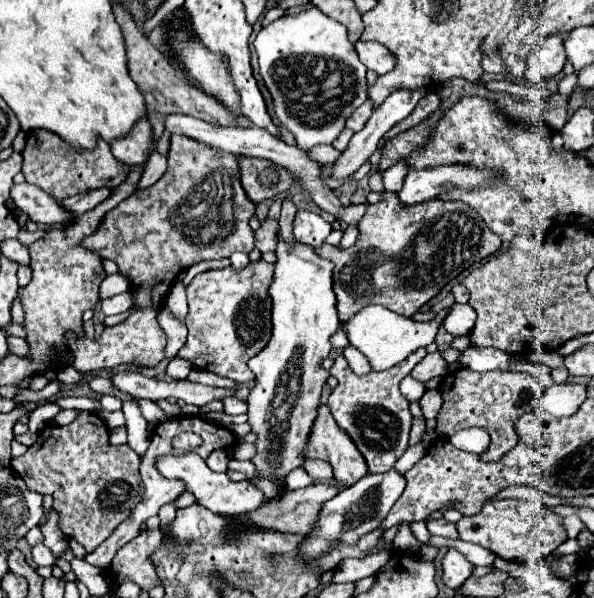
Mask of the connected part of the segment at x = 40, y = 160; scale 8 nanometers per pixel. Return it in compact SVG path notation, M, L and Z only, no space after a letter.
M35 129L27 133L27 147L21 155L23 155L23 175L27 183L41 187L45 193L55 197L57 201L63 201L67 197L87 193L93 189L101 189L101 187L115 189L129 175L129 169L125 165L119 165L119 161L115 161L105 141L99 141L97 149L93 151L77 153L59 135L51 131L43 131L43 129Z

